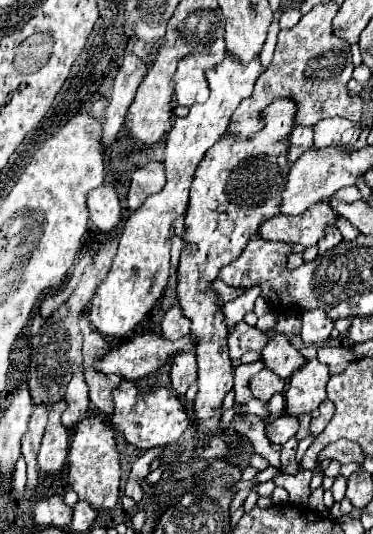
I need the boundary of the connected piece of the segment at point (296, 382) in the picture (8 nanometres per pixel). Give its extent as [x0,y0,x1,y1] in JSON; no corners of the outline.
[284,359,328,417]

